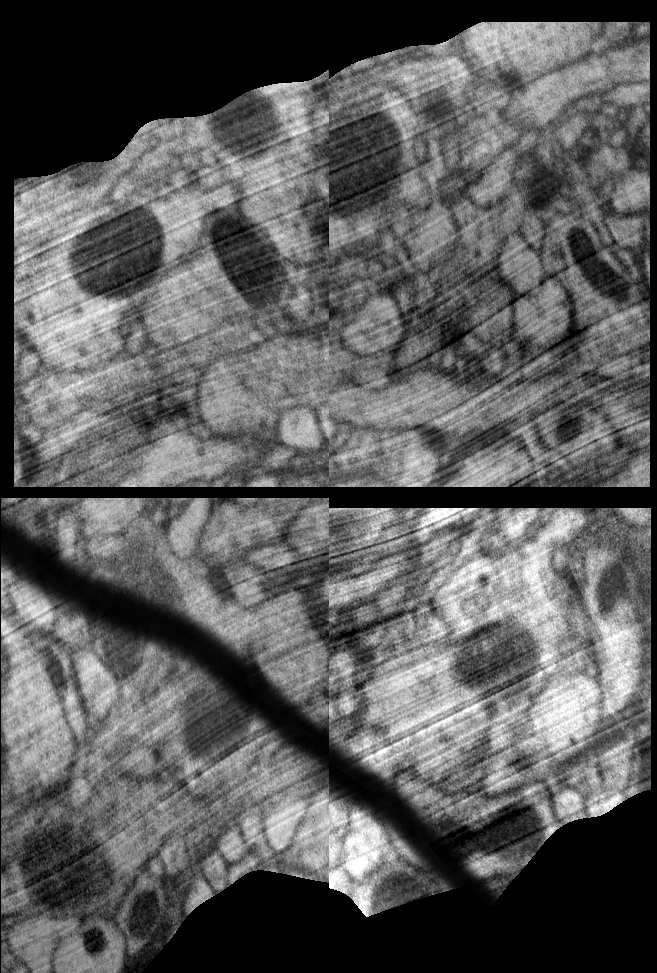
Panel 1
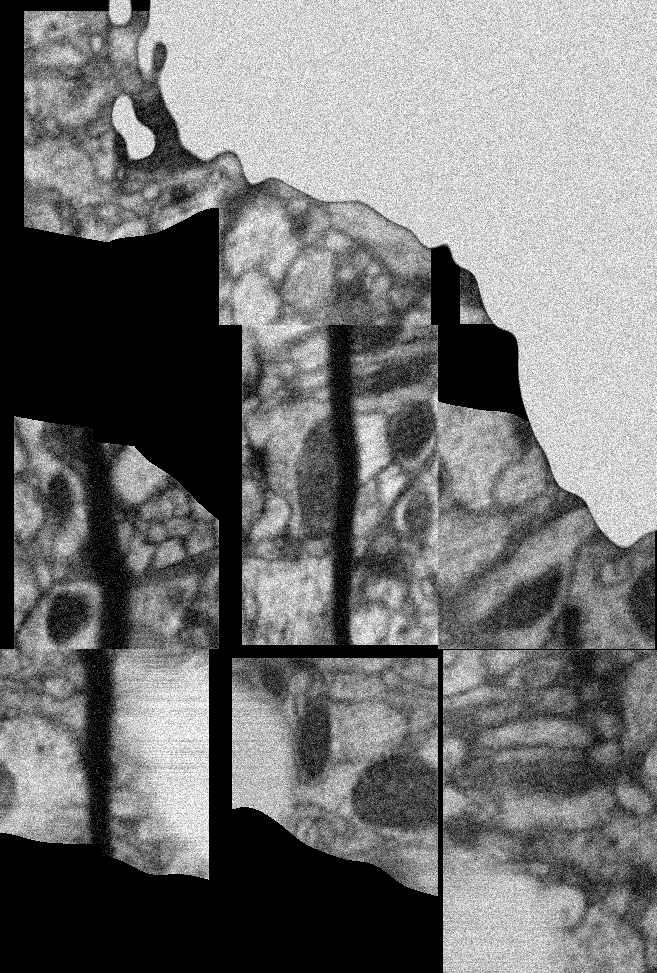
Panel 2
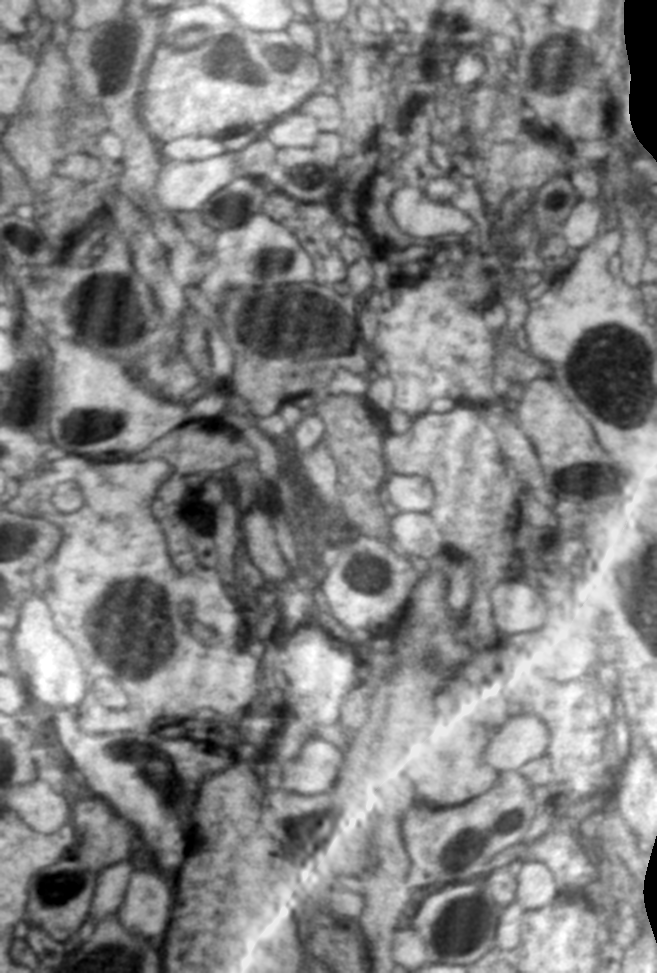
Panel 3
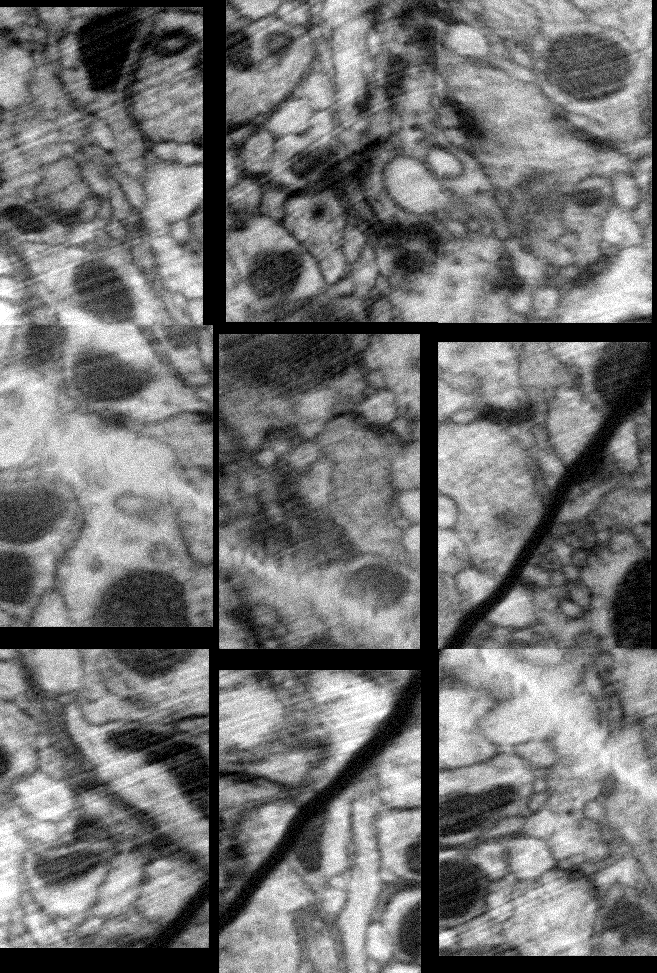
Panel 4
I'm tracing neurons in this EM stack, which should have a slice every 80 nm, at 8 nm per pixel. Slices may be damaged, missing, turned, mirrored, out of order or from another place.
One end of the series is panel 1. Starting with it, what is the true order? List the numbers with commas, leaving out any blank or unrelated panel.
1, 2, 3, 4

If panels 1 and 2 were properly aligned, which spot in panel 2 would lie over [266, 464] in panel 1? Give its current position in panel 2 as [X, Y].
[610, 888]

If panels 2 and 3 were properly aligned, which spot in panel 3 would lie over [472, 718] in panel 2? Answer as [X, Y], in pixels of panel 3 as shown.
[248, 578]

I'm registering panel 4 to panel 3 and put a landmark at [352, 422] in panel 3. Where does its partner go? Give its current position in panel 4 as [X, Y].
[348, 444]

